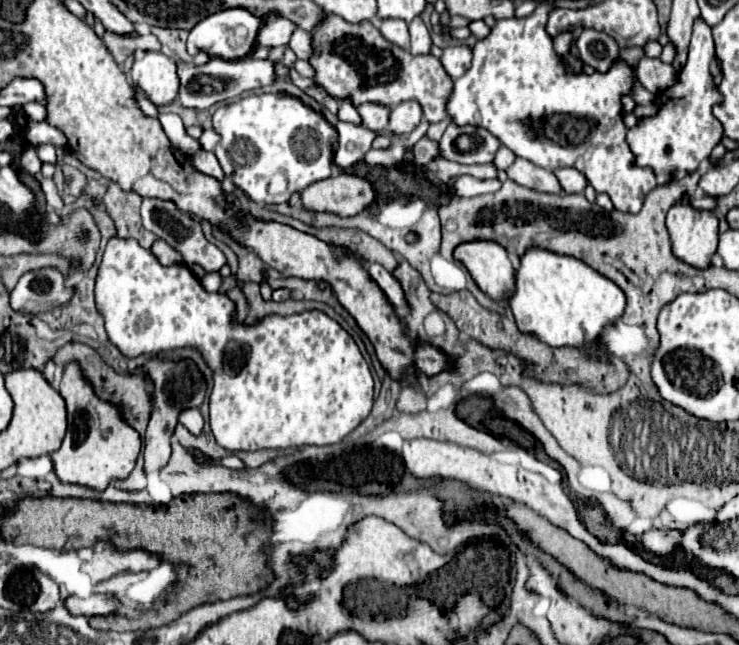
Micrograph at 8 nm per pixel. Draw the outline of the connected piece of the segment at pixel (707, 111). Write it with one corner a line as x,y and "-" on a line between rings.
699,16
693,26
693,38
685,68
679,72
679,80
659,94
661,108
653,118
641,118
639,126
629,128
627,142
635,154
639,166
649,166
653,172
669,176
671,172
693,172
707,160
713,146
723,136
721,122
713,116
713,106
721,102
721,94
713,84
709,64
715,58
715,46
711,38
711,26

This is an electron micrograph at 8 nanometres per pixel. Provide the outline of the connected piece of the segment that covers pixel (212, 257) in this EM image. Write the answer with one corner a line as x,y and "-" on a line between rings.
143,198
141,218
143,218
143,226
151,230
153,234
157,234
161,240
165,240
169,246
173,246
175,250
179,250
187,264
199,264
205,272
219,272
223,264
227,262
223,252
215,244
209,244
205,240
199,222
191,220
191,216
187,212
181,212
173,202
163,202
157,198

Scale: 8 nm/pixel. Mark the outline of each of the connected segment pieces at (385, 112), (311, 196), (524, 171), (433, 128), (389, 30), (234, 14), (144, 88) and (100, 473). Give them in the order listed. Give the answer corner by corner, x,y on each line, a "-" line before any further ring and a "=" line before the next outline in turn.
365,102
359,108
359,114
363,118
363,126
369,130
383,130
389,124
389,106
377,106
377,102
=
341,172
339,176
313,182
301,192
303,206
313,212
335,212
339,216
355,216
365,210
377,192
367,178
=
517,158
517,160
509,166
507,176
509,176
511,180
515,180
517,184
527,186
527,188
531,188
531,190
551,192
551,194
559,194
559,192
561,192
561,186
559,186
559,182
557,182
557,176
555,176
551,170
539,168
539,166
531,164
529,160
523,160
523,158
=
445,118
445,120
441,120
441,122
435,122
435,124
431,124
429,126
429,132
427,132
427,136
431,138
431,140
441,140
441,134
445,132
445,128
451,124
453,120
451,118
=
387,18
387,20
381,22
379,30
389,42
401,46
403,50
409,50
409,28
407,28
407,24
403,20
=
237,6
233,10
219,10
215,14
209,14
209,18
203,18
197,26
193,26
189,30
187,52
191,56
197,56
199,52
207,52
209,56
217,56
217,58
225,58
225,60
247,58
255,48
261,24
263,24
263,18
257,18
249,10
241,10
241,6
=
147,52
143,58
133,62
131,82
155,106
171,104
179,90
177,64
163,52
=
69,362
63,368
63,378
59,384
59,394
67,404
67,436
57,452
51,454
55,472
61,482
77,482
95,490
105,490
111,480
127,478
135,466
141,450
139,432
129,426
119,412
119,406
101,400
93,384
85,378
79,362

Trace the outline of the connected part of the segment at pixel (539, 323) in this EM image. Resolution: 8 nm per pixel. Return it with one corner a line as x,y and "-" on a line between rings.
529,248
519,258
519,268
515,270
515,290
507,298
507,304
521,332
531,332
549,346
583,346
585,342
595,342
603,326
621,318
625,310
625,294
609,278
597,274
597,270
585,266
585,262
577,258
553,254
541,248

